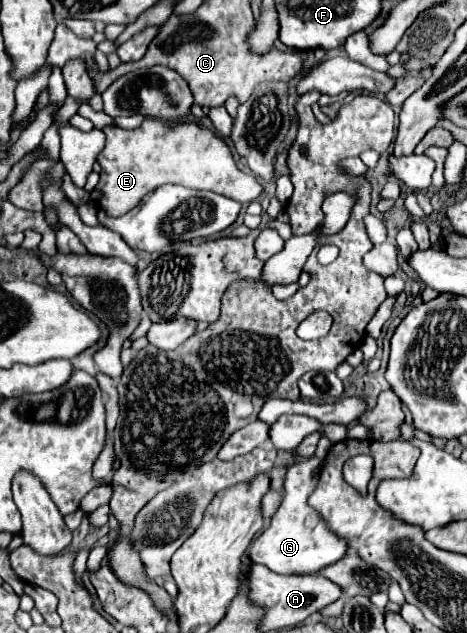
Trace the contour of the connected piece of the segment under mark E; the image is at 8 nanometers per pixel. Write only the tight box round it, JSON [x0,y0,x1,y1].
[96,117,262,217]

